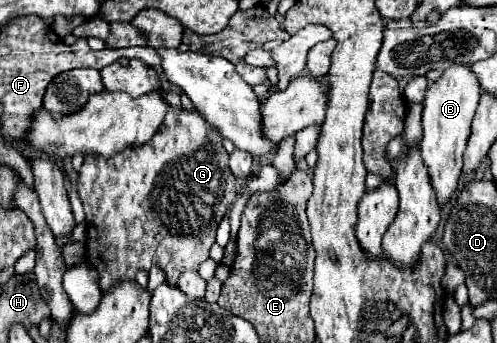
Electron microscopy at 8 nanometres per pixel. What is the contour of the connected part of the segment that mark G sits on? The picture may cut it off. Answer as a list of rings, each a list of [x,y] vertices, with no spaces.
[[[174,107],[168,109],[164,123],[148,143],[126,147],[110,159],[84,155],[84,163],[78,171],[78,193],[88,223],[84,259],[98,271],[102,293],[110,291],[116,281],[134,279],[136,271],[148,271],[152,265],[158,265],[166,273],[170,285],[178,281],[178,275],[184,269],[196,271],[198,265],[208,259],[218,223],[236,199],[234,175],[228,169],[228,153],[222,147],[220,131],[206,123],[196,111],[188,113]]]

